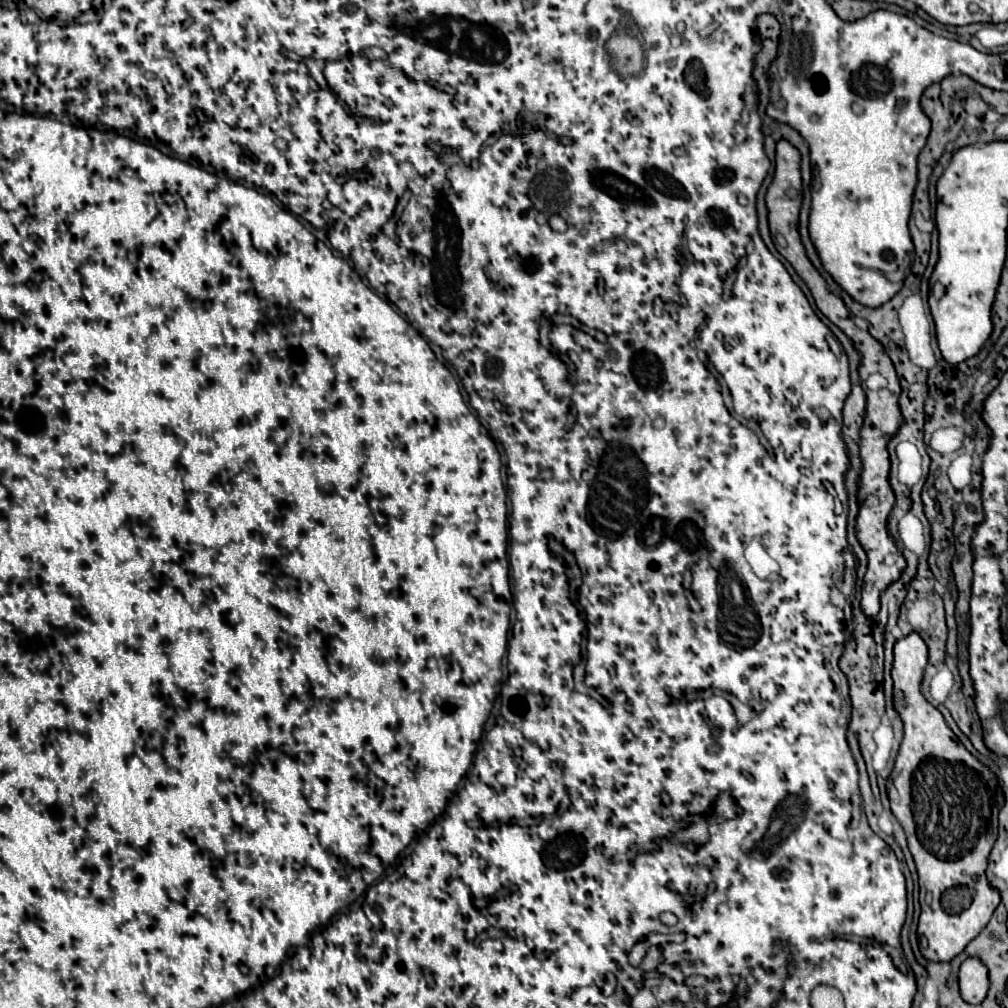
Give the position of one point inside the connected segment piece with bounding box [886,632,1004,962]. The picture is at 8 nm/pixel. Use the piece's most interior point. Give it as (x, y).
(947, 801)

